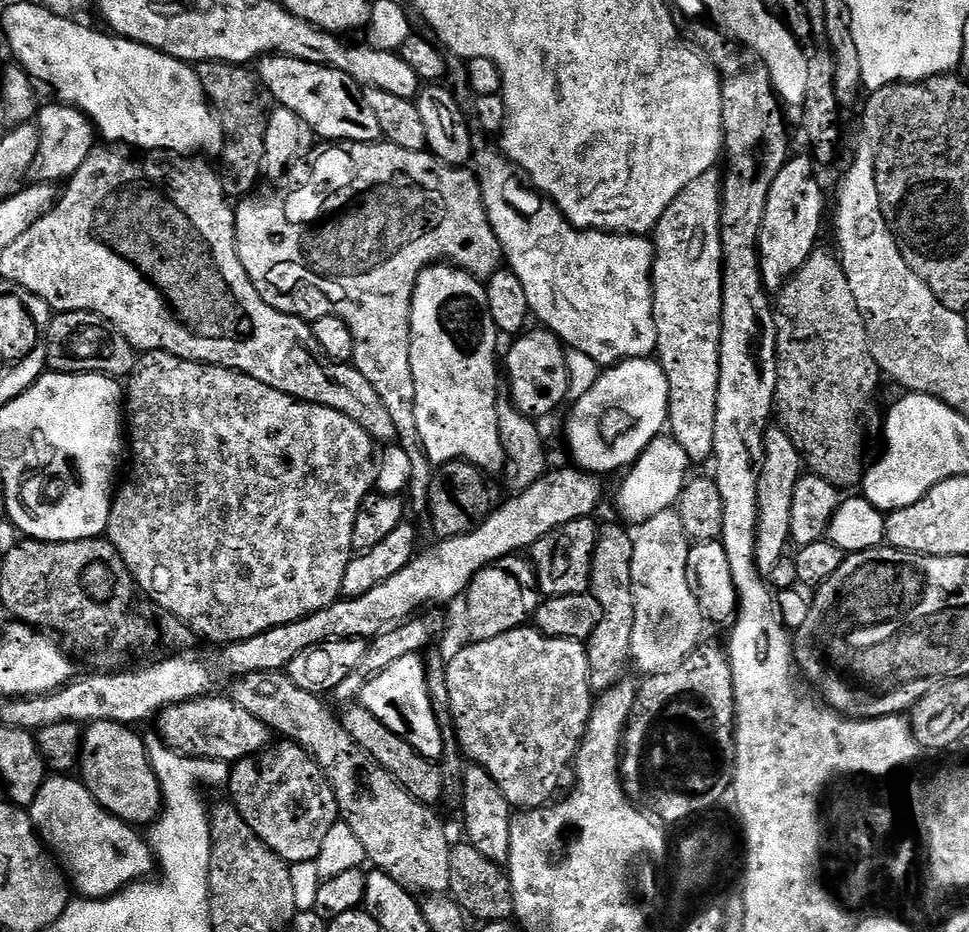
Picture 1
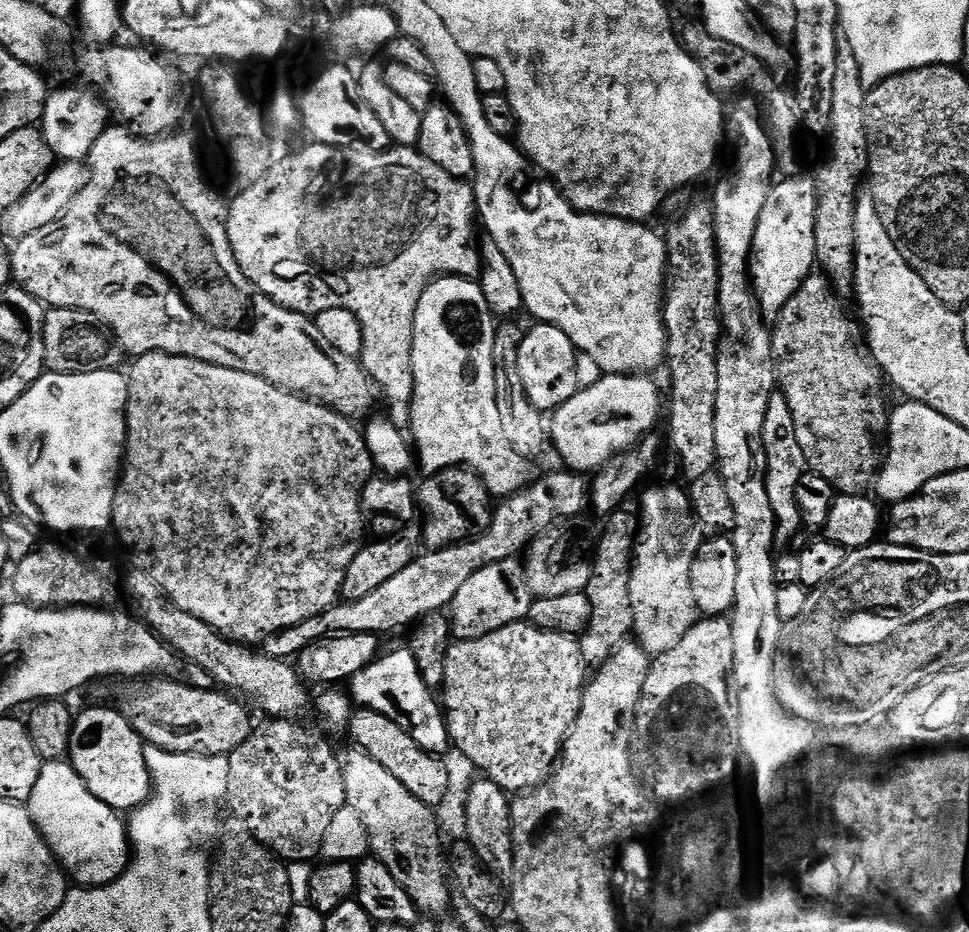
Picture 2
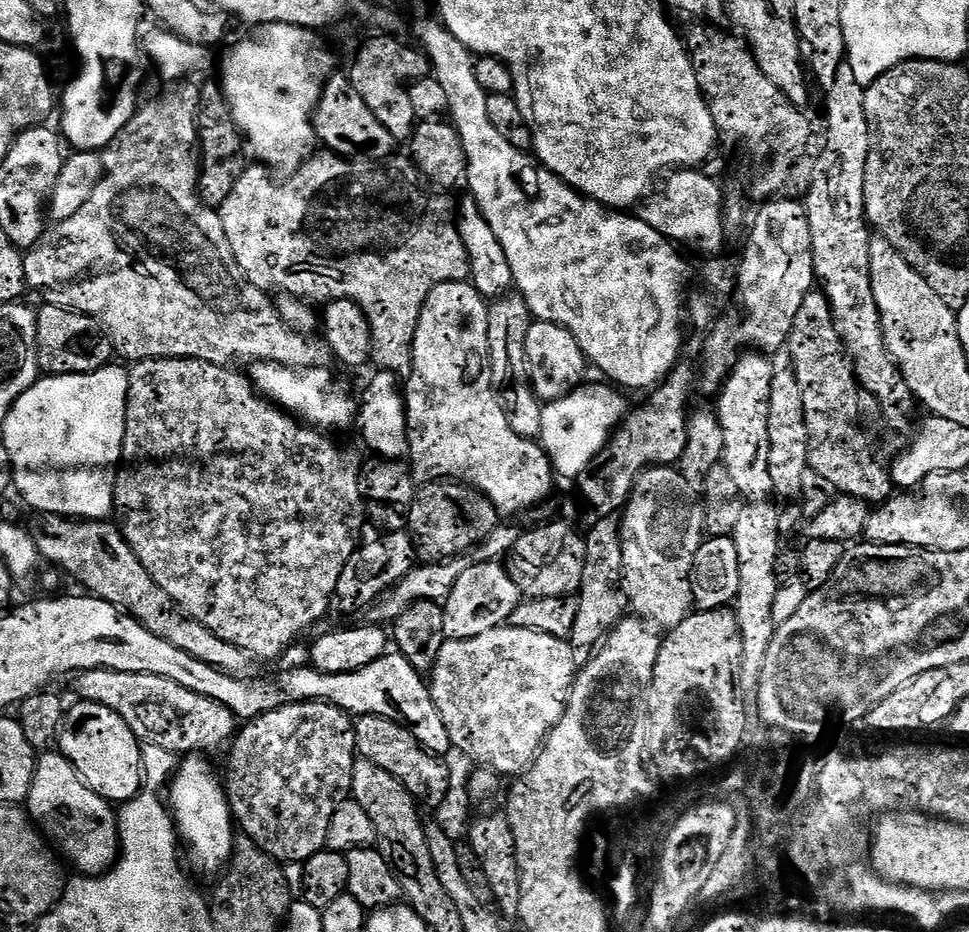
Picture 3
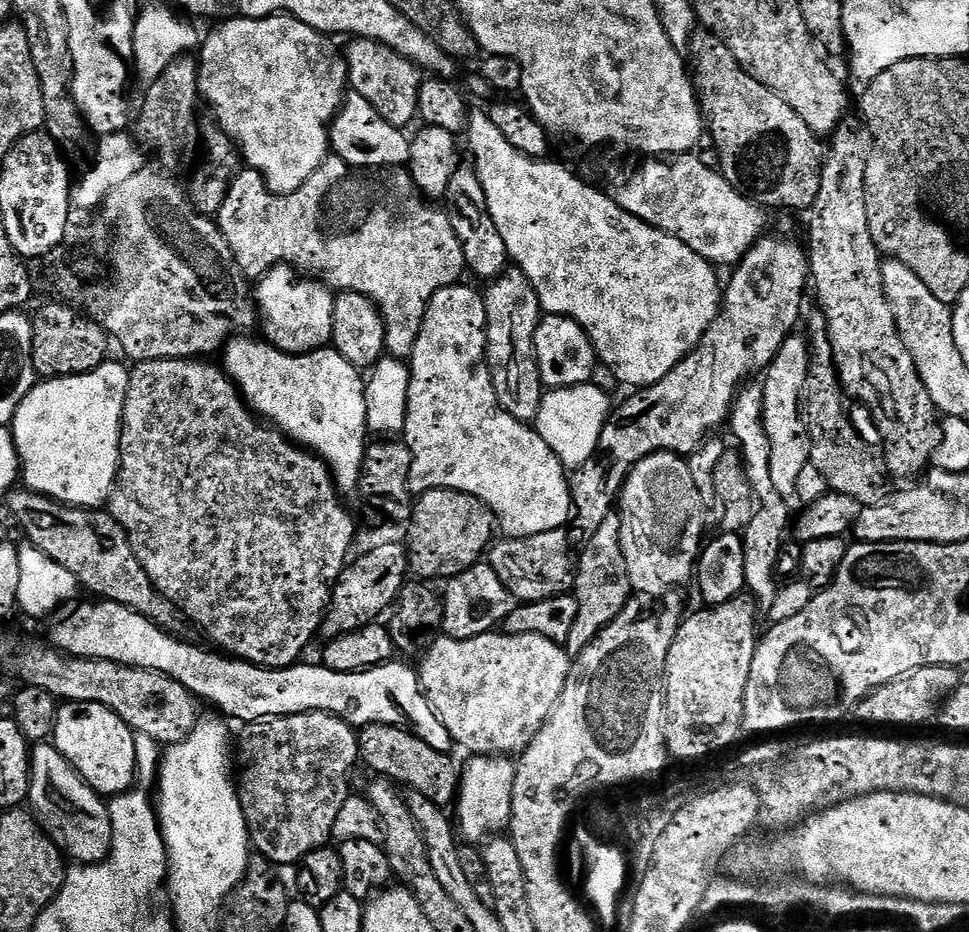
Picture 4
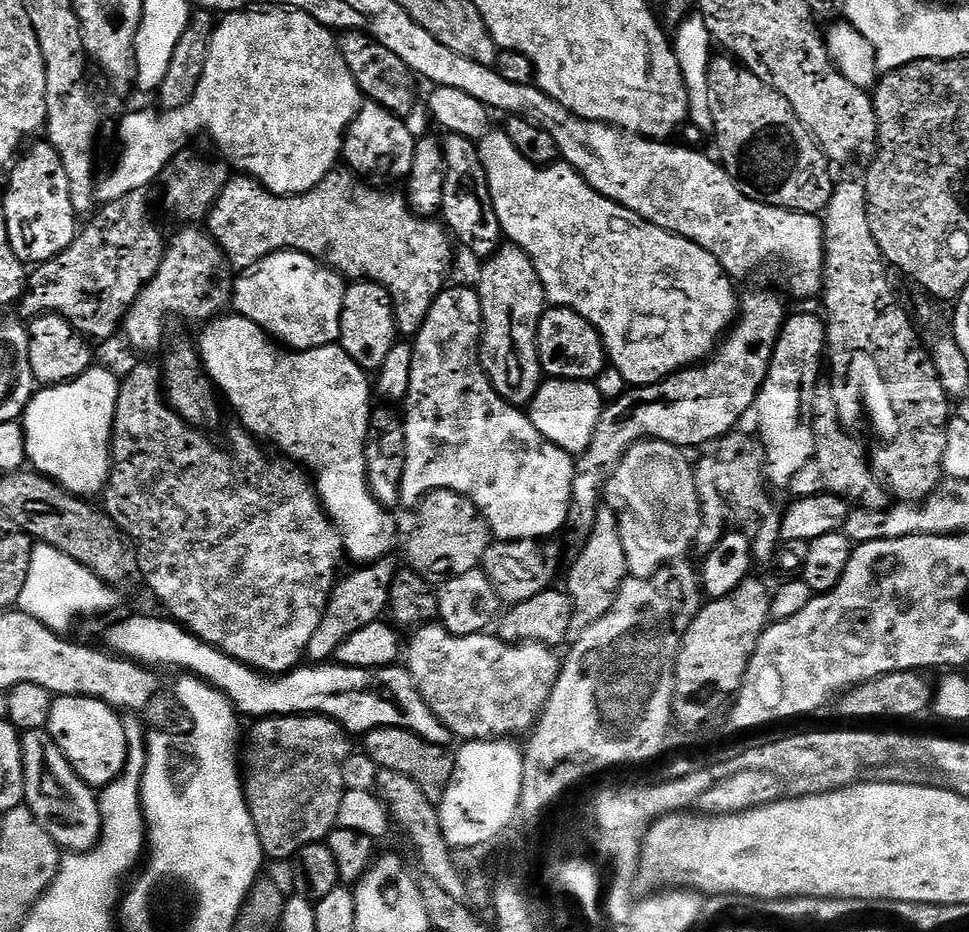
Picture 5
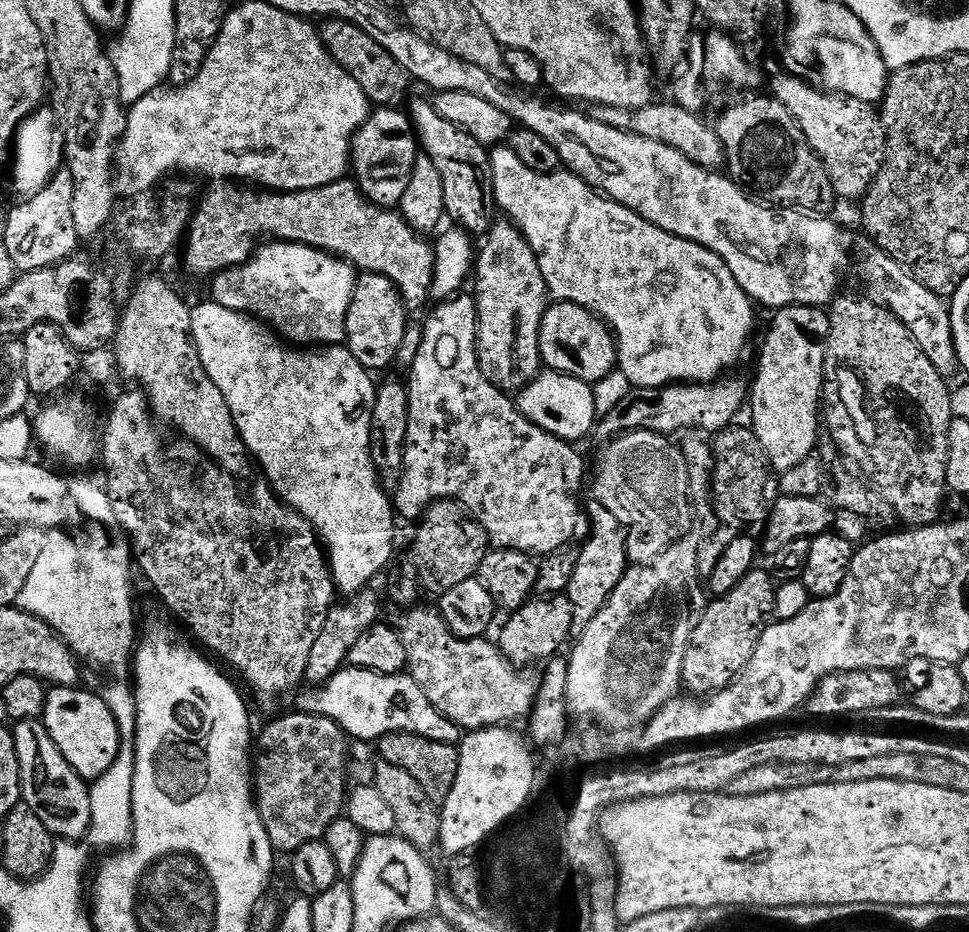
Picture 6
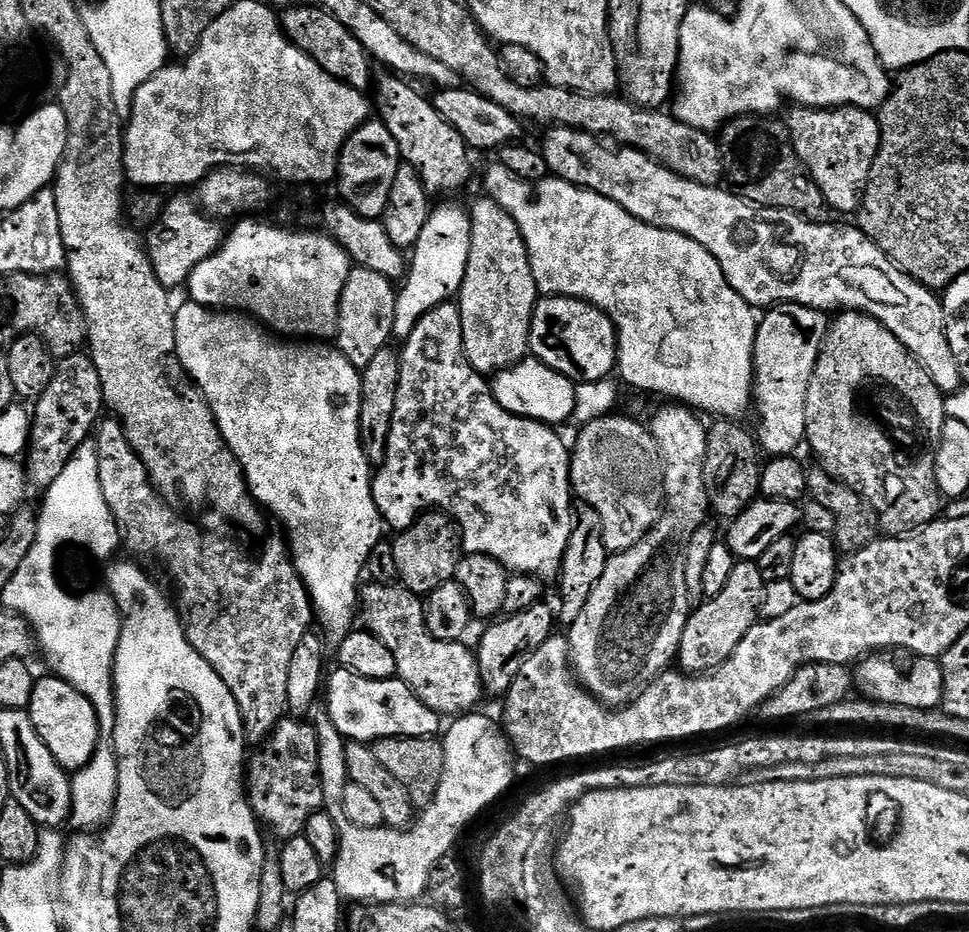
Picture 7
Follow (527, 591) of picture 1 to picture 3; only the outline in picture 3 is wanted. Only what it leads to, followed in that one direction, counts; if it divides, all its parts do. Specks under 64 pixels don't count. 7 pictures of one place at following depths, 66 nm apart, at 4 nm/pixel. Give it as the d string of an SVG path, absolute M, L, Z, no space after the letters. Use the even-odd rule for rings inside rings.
M500 562L471 564L454 582L444 605L444 635L449 640L478 638L486 630L505 627L511 621L514 610L522 603L522 593L508 573L507 567Z

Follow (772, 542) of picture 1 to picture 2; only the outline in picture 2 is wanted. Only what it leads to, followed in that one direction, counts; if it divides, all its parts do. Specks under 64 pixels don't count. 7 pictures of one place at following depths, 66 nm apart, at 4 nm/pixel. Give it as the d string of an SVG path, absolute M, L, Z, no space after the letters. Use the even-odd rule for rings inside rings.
M783 394L772 395L766 410L766 422L762 426L762 438L766 446L764 485L770 494L772 509L776 514L776 543L780 546L783 546L796 531L801 531L802 521L800 507L796 505L796 491L798 490L798 482L803 478L808 468L808 458L804 447L802 442L798 442L792 409L793 405L787 396Z

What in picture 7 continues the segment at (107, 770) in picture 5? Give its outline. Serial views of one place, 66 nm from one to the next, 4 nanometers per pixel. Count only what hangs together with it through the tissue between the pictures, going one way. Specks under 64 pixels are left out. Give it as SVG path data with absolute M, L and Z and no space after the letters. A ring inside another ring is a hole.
M49 674L45 680L37 679L30 715L42 742L46 742L50 754L54 754L54 758L69 774L87 768L101 747L100 713L77 688L70 686L55 674Z

